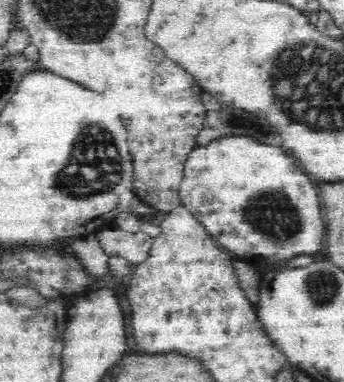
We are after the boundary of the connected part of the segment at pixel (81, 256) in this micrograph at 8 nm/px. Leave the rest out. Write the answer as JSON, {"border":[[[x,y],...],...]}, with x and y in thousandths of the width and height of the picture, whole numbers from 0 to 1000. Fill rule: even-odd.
{"border":[[[273,613],[227,626],[203,626],[198,636],[215,657],[212,670],[235,686],[253,717],[270,730],[297,728],[317,715],[314,665],[302,662],[302,649]]]}

